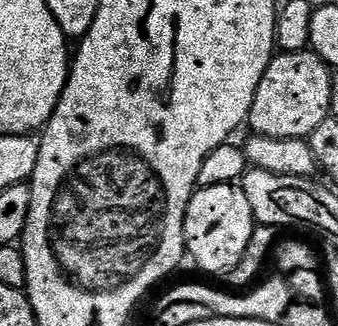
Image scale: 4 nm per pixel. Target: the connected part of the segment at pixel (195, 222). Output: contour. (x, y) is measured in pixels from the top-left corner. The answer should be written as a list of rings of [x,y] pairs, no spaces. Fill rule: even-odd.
[[[222,184],[199,188],[187,204],[187,213],[183,223],[183,243],[186,255],[203,272],[211,276],[222,277],[233,270],[253,238],[257,221],[245,198],[242,187],[235,184]]]

